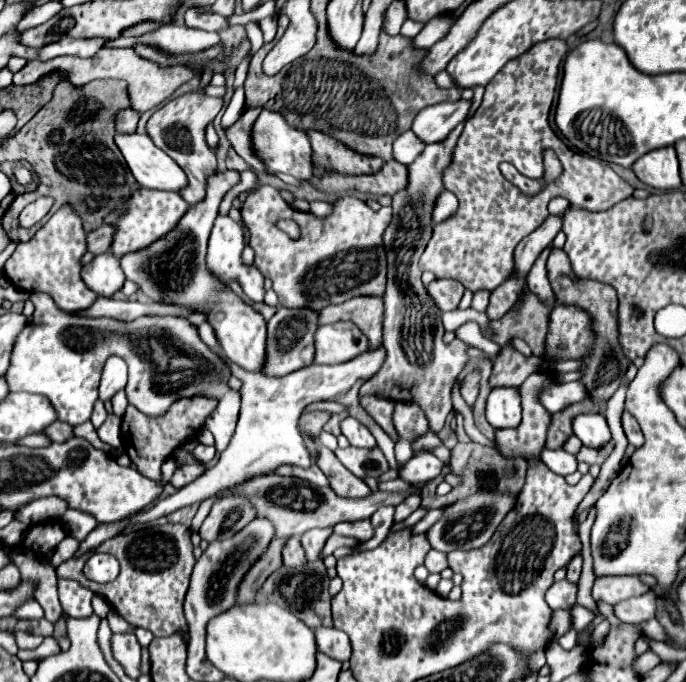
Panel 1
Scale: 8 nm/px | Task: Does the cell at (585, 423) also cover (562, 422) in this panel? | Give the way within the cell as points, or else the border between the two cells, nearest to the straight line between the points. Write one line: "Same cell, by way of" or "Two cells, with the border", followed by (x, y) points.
Two cells, with the border (575, 435), (573, 431), (574, 418), (576, 418), (576, 416), (579, 416), (580, 414), (589, 414), (598, 411)

